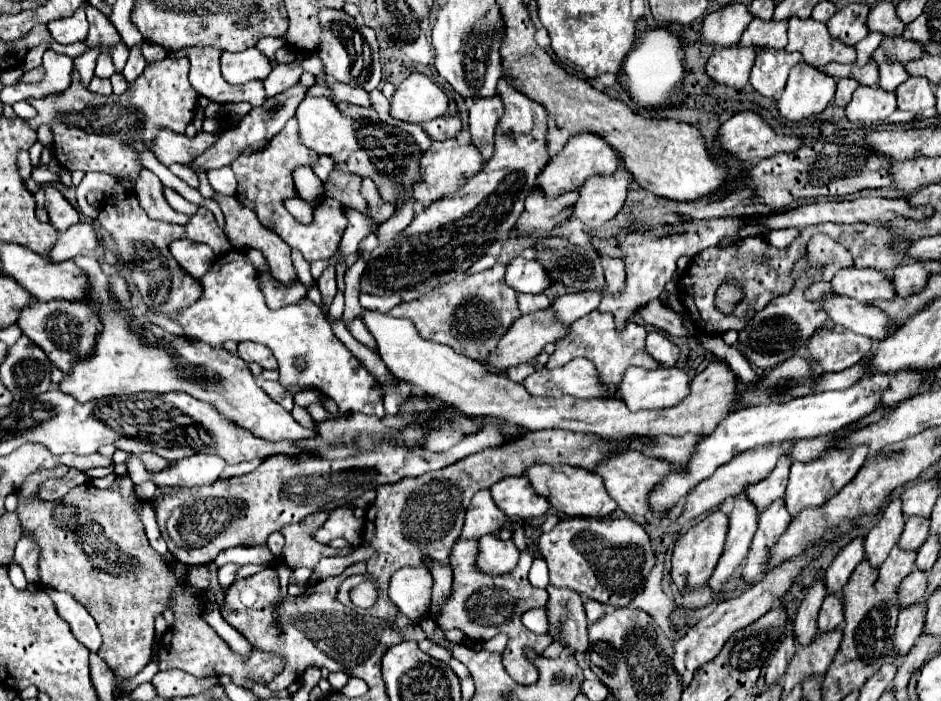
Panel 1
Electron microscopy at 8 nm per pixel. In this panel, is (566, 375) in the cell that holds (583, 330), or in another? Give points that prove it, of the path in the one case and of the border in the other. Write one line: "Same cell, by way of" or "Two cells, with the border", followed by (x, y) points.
Two cells, with the border (545, 367), (550, 369), (558, 368), (568, 364), (575, 358), (583, 357), (595, 364), (601, 380), (608, 386)

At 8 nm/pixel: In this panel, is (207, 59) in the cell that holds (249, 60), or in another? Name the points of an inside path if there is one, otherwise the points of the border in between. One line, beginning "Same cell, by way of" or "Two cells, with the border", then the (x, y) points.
Two cells, with the border (222, 51), (219, 63), (221, 67), (222, 79), (225, 79), (226, 83), (232, 85), (243, 85), (252, 82), (253, 80), (264, 81)

